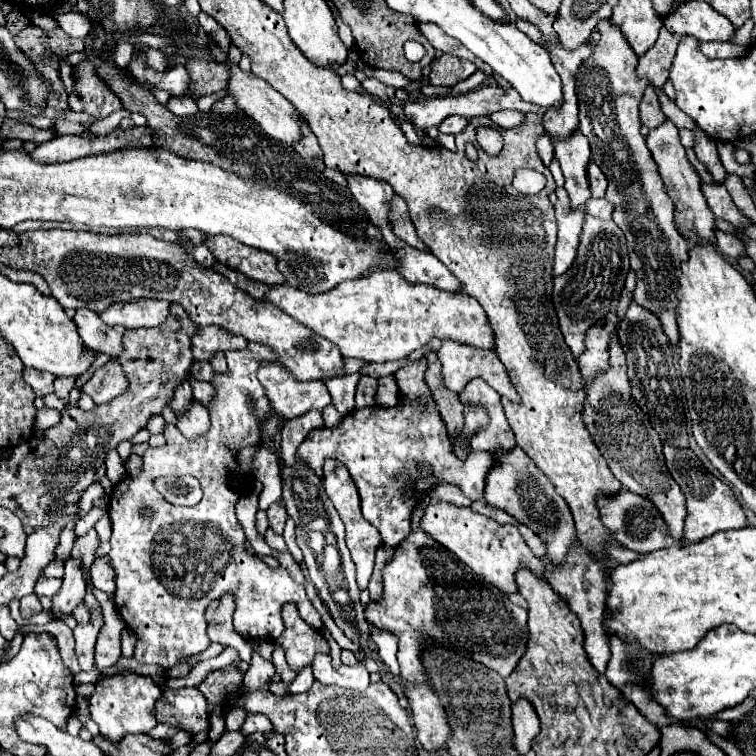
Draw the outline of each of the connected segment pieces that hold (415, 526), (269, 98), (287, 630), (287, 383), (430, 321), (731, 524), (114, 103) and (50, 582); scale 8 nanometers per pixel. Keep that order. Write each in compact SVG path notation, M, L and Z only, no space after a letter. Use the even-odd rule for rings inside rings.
M446 483L434 487L429 496L419 498L419 506L412 512L412 532L404 542L400 542L400 546L394 548L392 560L383 568L382 598L368 604L366 618L378 628L398 634L400 674L406 676L408 682L428 682L420 664L420 648L426 638L458 648L460 652L466 650L470 658L476 658L476 662L496 670L502 678L508 678L526 650L526 610L512 604L496 586L472 574L472 570L450 550L420 530L420 516L427 506L438 500L460 507L472 504L458 486ZM410 578L414 578L414 588L410 588Z
M238 66L232 68L232 78L230 78L230 84L228 84L228 94L236 98L238 106L250 116L254 118L260 128L272 136L274 140L278 142L284 142L288 146L294 146L296 142L302 140L302 130L300 130L300 124L304 122L304 116L298 112L296 106L292 106L290 100L286 100L280 92L276 92L272 86L268 86L268 82L256 78L254 74L246 74L242 72Z
M292 602L282 608L282 620L284 620L284 632L276 640L276 646L284 650L286 662L294 672L300 672L304 666L310 666L316 654L330 652L322 632L308 626L300 618L298 608Z
M260 362L258 380L266 390L272 410L282 418L296 418L330 404L324 382L296 382L278 362Z
M380 270L368 278L346 280L322 294L308 294L288 284L278 284L264 294L262 302L284 310L314 334L336 344L344 358L350 356L364 362L402 360L412 350L426 346L434 336L492 350L488 318L474 298L460 292L442 292L426 284L408 284L396 270Z
M664 444L664 458L666 466L676 480L676 484L682 488L686 496L686 520L684 520L684 540L686 542L700 542L702 538L712 536L720 530L736 530L746 526L744 510L740 508L734 492L728 484L718 480L716 476L710 476L706 466L700 462L700 458L692 452L692 448L672 448L670 444Z
M91 60L74 66L76 94L68 98L70 110L86 112L94 118L110 116L112 112L122 110L122 102L118 100L118 96L114 96L102 80L90 80L91 73L96 75L94 63Z
M40 576L38 582L36 582L36 594L38 596L56 596L60 592L60 580L58 578L46 578L46 576Z

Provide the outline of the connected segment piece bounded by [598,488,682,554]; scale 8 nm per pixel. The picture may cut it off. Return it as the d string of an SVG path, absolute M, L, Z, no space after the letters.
M624 488L614 494L602 492L598 496L598 510L600 510L600 520L602 520L604 528L624 548L630 548L638 554L648 554L648 552L662 550L662 548L682 546L682 542L678 542L670 536L668 524L664 522L662 514L656 510L656 506L648 498L640 498L640 494L632 494L630 490L624 490Z

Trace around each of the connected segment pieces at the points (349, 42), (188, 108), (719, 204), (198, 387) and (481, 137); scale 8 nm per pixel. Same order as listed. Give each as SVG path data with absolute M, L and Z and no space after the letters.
M340 16L336 18L336 24L338 24L338 28L340 28L340 38L342 38L342 42L348 46L348 50L354 50L354 38L352 38L350 26L346 26Z
M171 97L166 107L178 117L191 116L198 112L196 101L192 98Z
M702 184L702 194L708 202L708 208L712 210L712 214L716 218L724 218L726 222L730 222L734 228L738 230L744 230L752 224L752 220L748 216L744 216L732 202L728 190L722 186L722 184Z
M192 382L192 386L194 386L194 398L196 398L204 408L208 408L208 404L214 400L216 388L214 388L212 384L208 384L208 382Z
M480 128L478 134L476 134L476 138L478 138L478 146L482 150L486 150L488 154L498 154L500 148L502 148L502 138L500 138L500 134L496 130Z

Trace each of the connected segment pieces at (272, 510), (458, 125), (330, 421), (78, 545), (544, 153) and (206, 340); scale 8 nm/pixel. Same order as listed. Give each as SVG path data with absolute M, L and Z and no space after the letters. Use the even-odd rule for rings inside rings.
M272 504L266 510L266 514L268 514L268 522L270 522L270 528L274 530L274 534L282 534L284 520L286 520L286 508L280 504Z
M450 116L446 118L442 124L440 124L440 132L442 134L460 134L462 130L466 130L468 126L468 120L466 118L460 118L460 116Z
M330 404L322 410L325 426L328 428L334 427L340 423L342 416L337 412L333 405ZM328 417L328 418L327 418Z
M90 530L86 536L82 536L82 538L78 538L74 542L72 556L74 558L82 558L82 562L84 562L82 572L88 572L90 570L90 566L94 562L94 550L98 548L98 544L100 544L100 540L98 540L98 536L96 536L94 530Z
M542 134L538 138L538 152L540 152L540 158L544 158L544 164L550 164L550 158L554 154L554 146L552 146L552 140L546 134Z
M218 326L200 328L198 336L192 340L194 350L224 350L224 352L230 352L230 350L246 350L246 346L248 346L248 342L244 338L226 334Z

